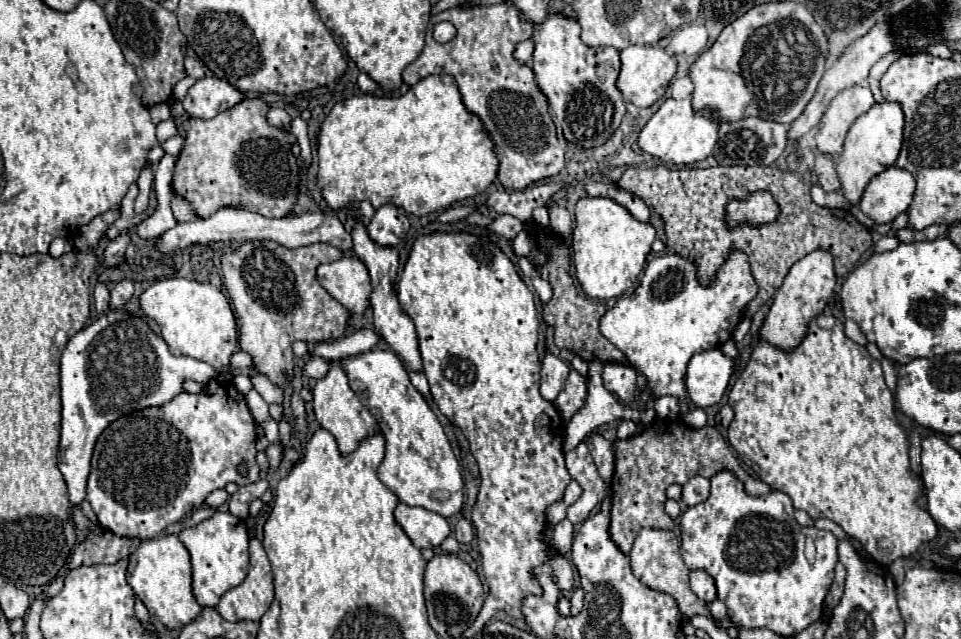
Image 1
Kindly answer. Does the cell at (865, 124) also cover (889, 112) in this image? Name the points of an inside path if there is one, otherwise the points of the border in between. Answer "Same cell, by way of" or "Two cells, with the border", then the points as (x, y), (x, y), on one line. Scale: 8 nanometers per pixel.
Same cell, by way of (878, 123)

